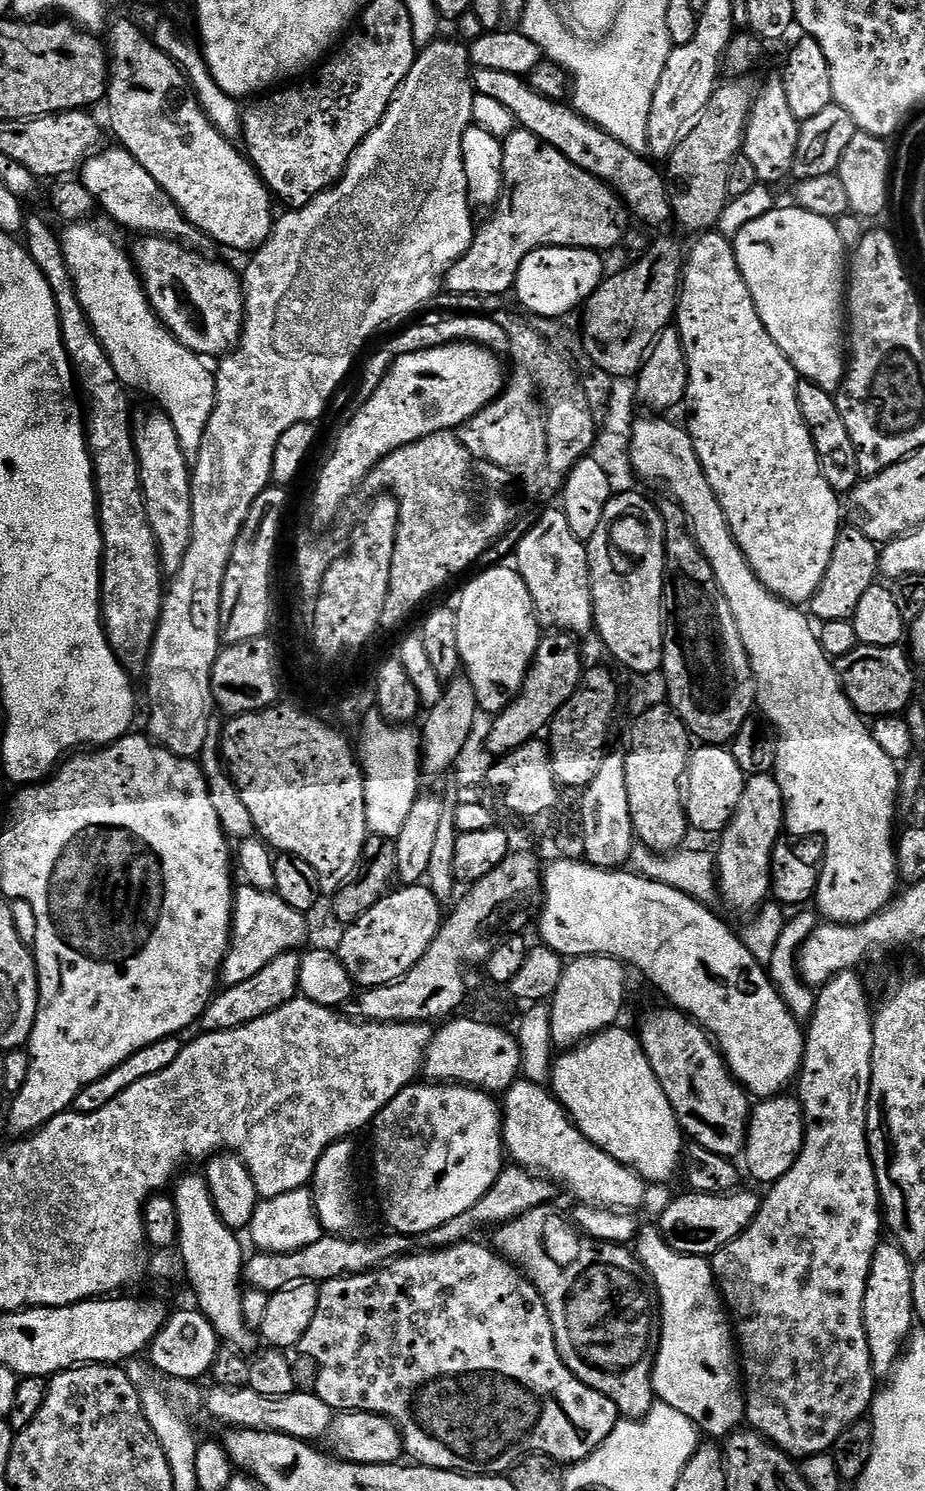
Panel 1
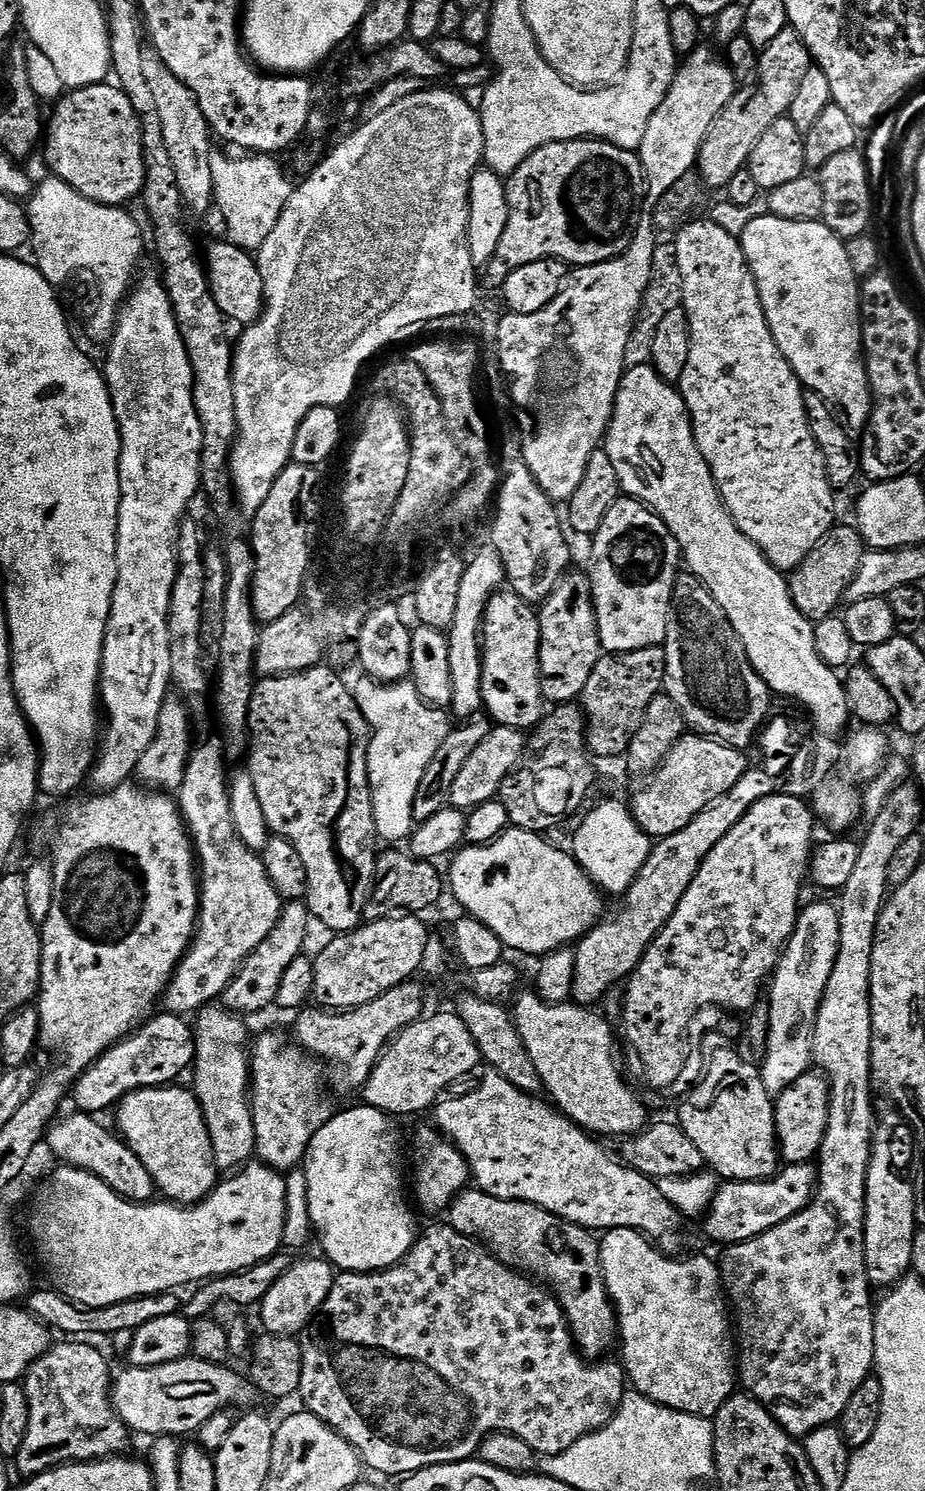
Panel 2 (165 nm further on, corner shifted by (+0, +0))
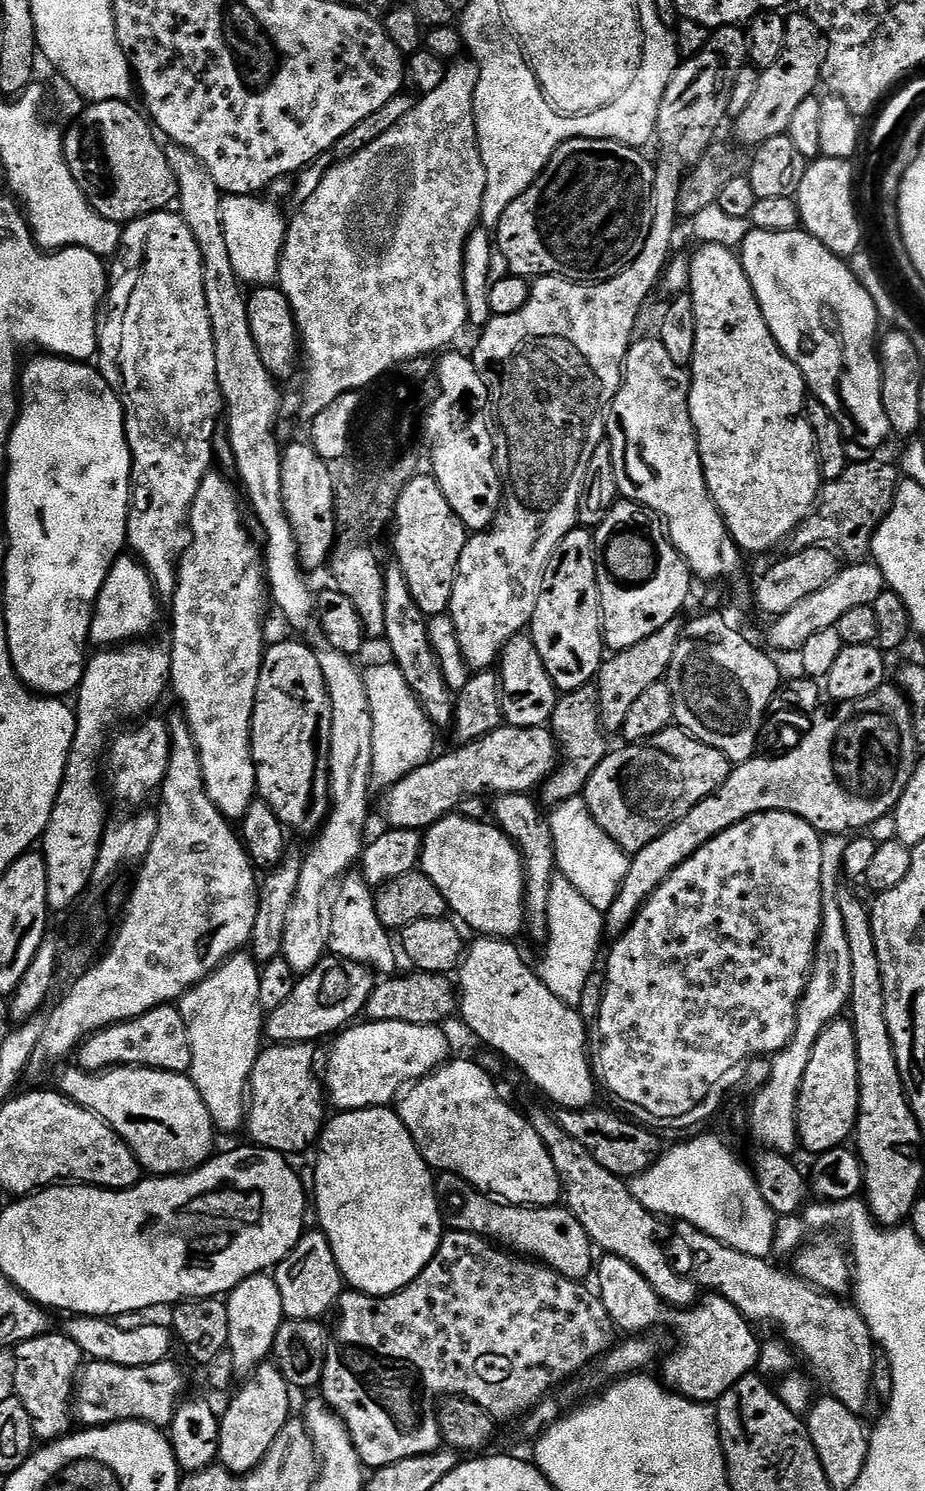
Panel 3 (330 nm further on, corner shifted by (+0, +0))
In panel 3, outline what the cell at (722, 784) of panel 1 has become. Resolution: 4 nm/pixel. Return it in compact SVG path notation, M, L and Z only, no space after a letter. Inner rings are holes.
M668 727L647 742L609 751L582 793L592 816L619 848L629 854L642 851L654 838L672 828L698 802L724 785L730 762L716 748L691 736L683 727Z

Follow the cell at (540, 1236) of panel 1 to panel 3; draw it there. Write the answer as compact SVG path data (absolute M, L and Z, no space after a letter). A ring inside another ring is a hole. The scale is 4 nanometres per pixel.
M479 1191L471 1193L472 1200L452 1200L446 1204L446 1224L453 1232L469 1232L495 1242L524 1258L531 1258L553 1268L558 1274L577 1282L593 1275L592 1250L594 1243L581 1222L567 1206L521 1206L494 1202L493 1197Z

